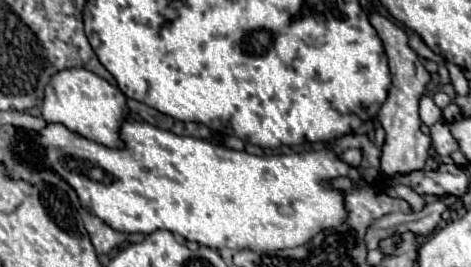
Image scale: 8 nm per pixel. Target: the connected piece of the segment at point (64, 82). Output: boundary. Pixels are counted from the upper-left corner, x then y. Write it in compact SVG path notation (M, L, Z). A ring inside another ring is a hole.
M65 68L63 72L57 72L51 76L43 104L41 114L45 122L59 122L67 126L71 132L77 132L97 144L119 148L119 126L125 116L125 96L123 92L109 84L105 78L85 70L85 68Z

